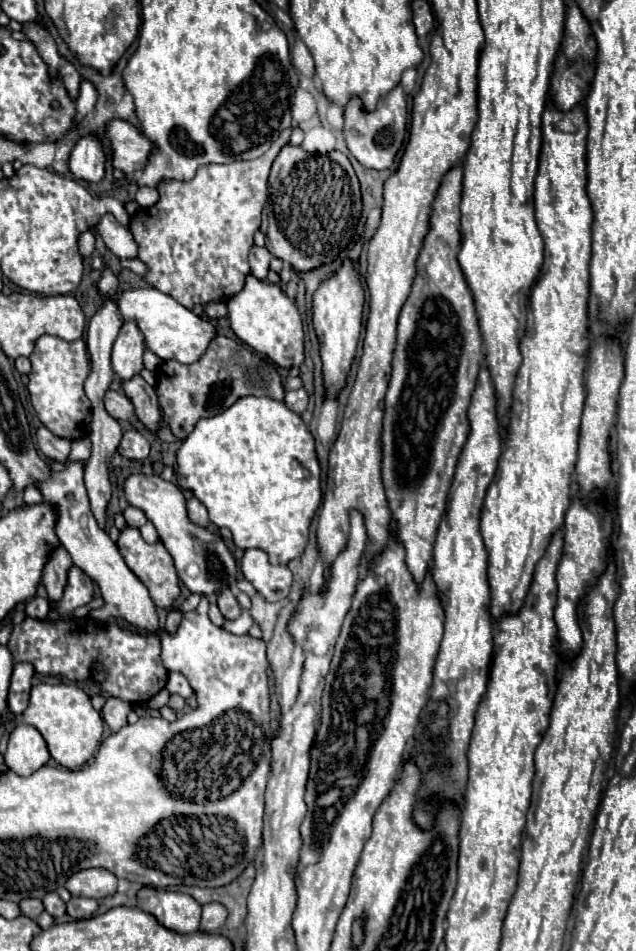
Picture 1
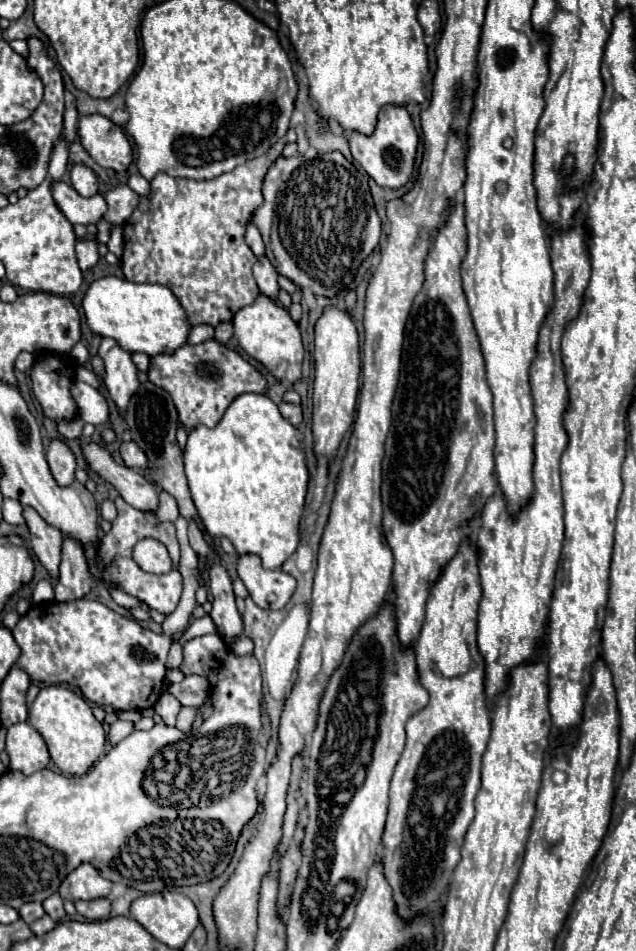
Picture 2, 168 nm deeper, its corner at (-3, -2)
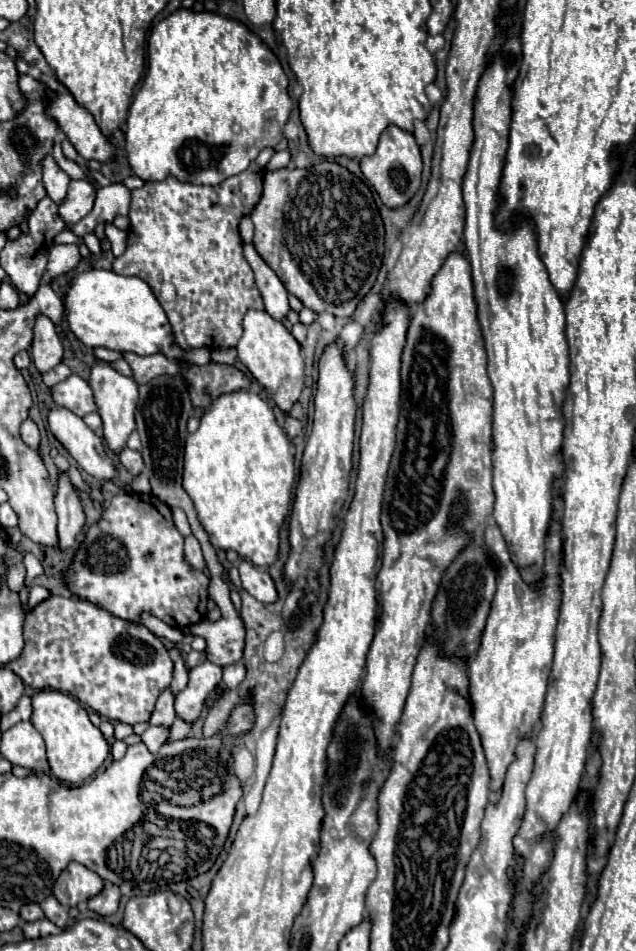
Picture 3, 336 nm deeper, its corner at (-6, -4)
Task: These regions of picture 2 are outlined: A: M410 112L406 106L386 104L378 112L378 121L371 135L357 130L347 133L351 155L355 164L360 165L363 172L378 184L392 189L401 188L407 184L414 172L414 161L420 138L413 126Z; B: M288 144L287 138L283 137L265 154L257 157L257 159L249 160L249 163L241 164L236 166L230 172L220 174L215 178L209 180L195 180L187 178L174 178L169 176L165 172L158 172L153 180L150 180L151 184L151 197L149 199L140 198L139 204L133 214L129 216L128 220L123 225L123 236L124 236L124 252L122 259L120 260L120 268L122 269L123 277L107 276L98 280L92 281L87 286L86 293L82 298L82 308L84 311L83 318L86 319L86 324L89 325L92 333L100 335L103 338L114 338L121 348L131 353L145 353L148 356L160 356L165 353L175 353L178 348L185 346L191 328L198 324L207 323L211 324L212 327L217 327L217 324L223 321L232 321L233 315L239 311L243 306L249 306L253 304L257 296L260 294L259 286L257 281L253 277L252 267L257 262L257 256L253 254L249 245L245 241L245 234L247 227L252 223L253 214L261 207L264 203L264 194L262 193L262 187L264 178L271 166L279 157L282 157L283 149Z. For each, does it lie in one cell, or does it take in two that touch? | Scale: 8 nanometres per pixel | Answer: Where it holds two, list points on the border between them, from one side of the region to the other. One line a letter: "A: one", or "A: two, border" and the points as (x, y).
A: one
B: two, border (122, 277), (139, 283), (159, 283), (164, 285), (183, 308), (191, 327)

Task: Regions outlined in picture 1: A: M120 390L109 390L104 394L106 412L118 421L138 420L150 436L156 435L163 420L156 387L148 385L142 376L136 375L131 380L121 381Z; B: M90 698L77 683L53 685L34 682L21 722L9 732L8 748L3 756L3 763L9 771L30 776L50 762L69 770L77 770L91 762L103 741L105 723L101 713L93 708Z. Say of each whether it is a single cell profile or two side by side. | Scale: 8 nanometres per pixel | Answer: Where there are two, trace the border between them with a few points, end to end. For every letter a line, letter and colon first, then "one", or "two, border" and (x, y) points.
A: two, border (120, 391), (132, 404), (135, 419)
B: two, border (21, 722), (29, 723), (41, 735), (52, 761)

